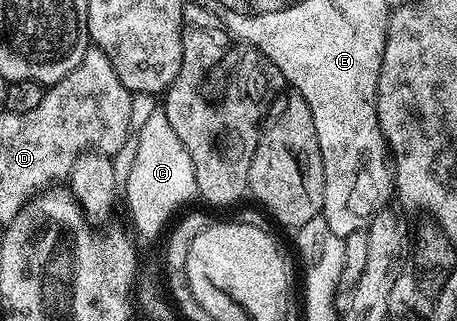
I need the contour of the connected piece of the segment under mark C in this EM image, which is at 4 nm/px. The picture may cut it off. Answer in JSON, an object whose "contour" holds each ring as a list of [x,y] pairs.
{"contour":[[[163,107],[150,111],[144,126],[135,130],[134,140],[134,167],[130,167],[130,175],[122,182],[122,197],[128,200],[128,213],[137,233],[135,236],[152,241],[169,228],[170,222],[184,209],[182,207],[187,201],[197,200],[194,163],[190,163],[190,151],[182,147],[182,139],[178,139],[174,127],[170,127],[170,119],[166,119]]]}

